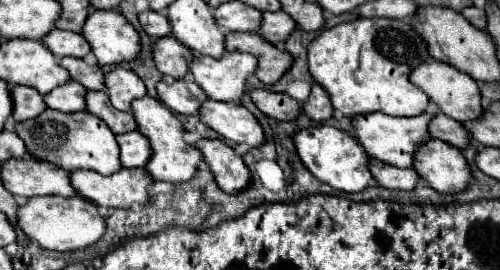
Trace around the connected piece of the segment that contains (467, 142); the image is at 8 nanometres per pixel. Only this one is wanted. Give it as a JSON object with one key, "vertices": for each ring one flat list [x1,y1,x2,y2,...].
{"vertices":[[435,112,435,118,429,124,429,132,433,134,433,138,445,140,445,142,449,142,461,150,465,150,473,144,473,138,469,138,469,134,465,134,465,128,461,122,453,120,445,114,439,114,439,112]]}

